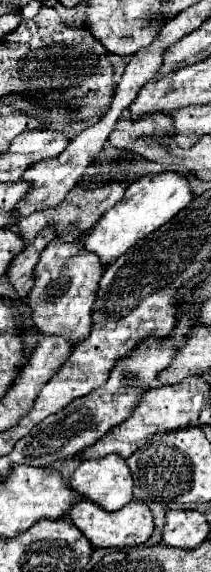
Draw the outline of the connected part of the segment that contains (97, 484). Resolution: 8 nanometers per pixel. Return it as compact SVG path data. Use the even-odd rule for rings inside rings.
M118 454L84 460L72 474L70 486L108 512L124 508L134 498L130 466Z

